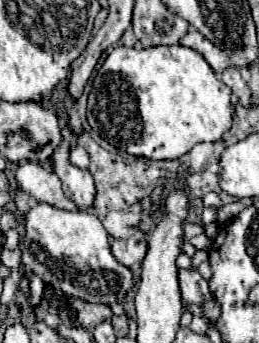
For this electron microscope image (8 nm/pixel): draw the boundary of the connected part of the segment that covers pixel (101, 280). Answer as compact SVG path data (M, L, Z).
M35 203L25 217L21 263L45 285L57 287L67 297L77 297L87 303L123 303L127 291L133 287L131 271L111 253L103 223L87 211L63 211L53 205Z

